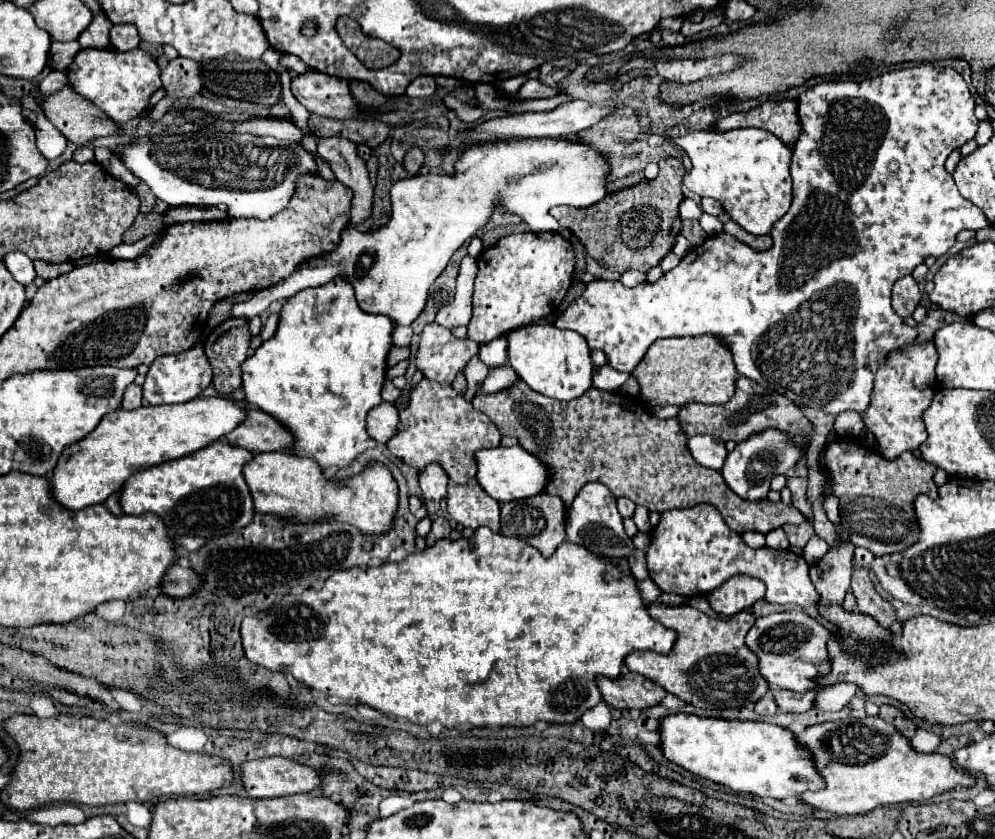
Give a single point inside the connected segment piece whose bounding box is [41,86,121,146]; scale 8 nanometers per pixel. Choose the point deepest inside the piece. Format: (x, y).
(78, 120)

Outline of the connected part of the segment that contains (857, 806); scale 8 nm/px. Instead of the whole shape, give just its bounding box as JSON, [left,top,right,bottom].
[795,716,975,816]

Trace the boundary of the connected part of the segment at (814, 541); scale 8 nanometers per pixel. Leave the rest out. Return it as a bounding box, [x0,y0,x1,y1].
[803,536,829,564]

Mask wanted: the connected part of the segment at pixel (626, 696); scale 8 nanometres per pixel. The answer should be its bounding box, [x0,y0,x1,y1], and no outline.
[597,672,665,710]

